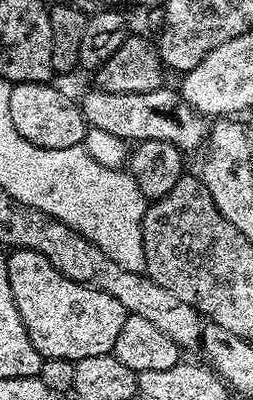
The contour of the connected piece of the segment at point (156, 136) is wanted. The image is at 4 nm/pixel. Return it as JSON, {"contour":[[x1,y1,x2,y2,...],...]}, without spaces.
{"contour":[[92,88,85,98,79,99,80,110,84,114,84,122,91,129,111,132,113,136,123,138,129,144,139,144,142,142,169,142,174,144,181,152,196,150,205,145,210,129,205,115,196,111,179,89,161,88,154,92,106,92,99,88]]}

